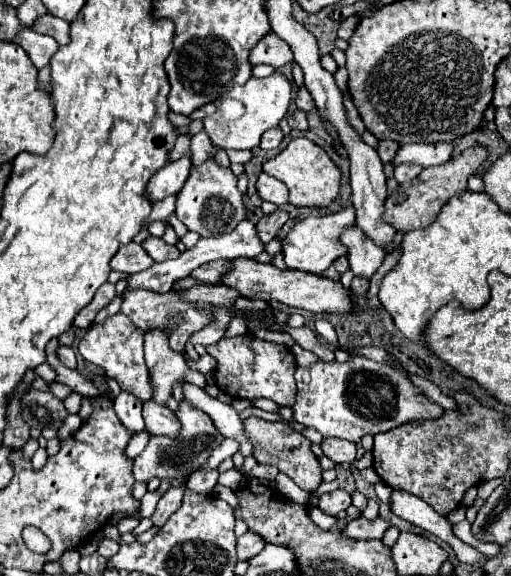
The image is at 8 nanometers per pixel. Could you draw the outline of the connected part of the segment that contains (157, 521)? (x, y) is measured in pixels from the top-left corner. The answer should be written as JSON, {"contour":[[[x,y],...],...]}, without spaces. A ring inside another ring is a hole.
{"contour":[[[178,486],[178,488],[170,488],[170,490],[166,490],[166,492],[162,494],[162,498],[160,498],[158,504],[156,504],[154,514],[150,516],[152,526],[162,528],[162,526],[166,524],[166,520],[180,508],[184,490],[186,490],[186,486]]]}

